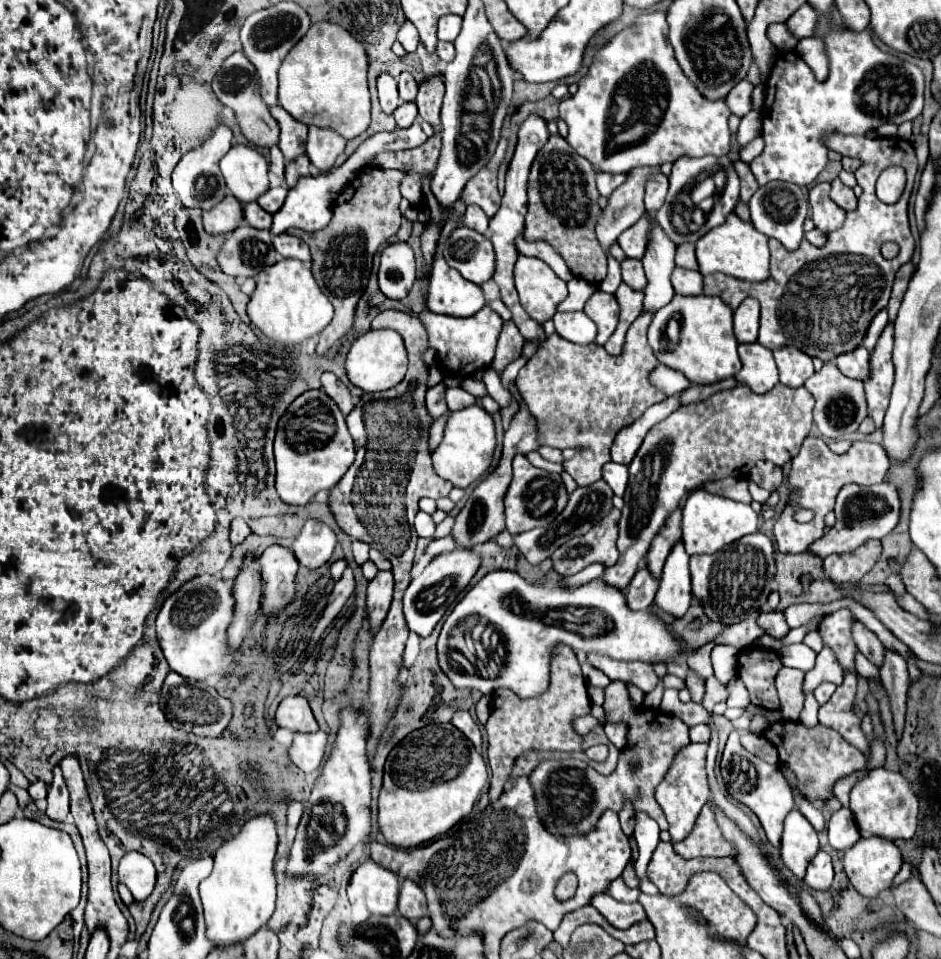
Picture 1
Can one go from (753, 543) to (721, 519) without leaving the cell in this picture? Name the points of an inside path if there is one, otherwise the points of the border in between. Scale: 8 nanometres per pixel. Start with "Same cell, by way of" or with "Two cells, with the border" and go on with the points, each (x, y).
Two cells, with the border (689, 556), (715, 554), (728, 544), (759, 531)

